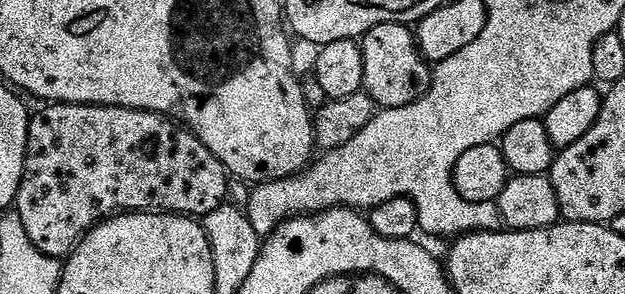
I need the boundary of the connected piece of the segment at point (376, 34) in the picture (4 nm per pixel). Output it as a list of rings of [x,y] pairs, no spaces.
[[[381,24],[361,37],[365,92],[379,109],[403,108],[415,104],[430,89],[432,68],[418,49],[415,33],[405,24]]]

